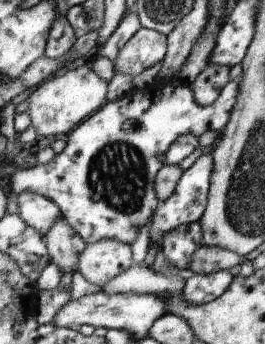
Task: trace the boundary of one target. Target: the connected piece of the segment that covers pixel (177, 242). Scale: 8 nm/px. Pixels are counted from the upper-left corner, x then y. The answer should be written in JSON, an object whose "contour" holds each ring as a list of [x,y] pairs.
{"contour":[[[200,222],[179,226],[171,234],[167,234],[163,240],[161,250],[165,258],[185,273],[189,271],[193,254],[203,245],[204,234],[201,230]]]}

